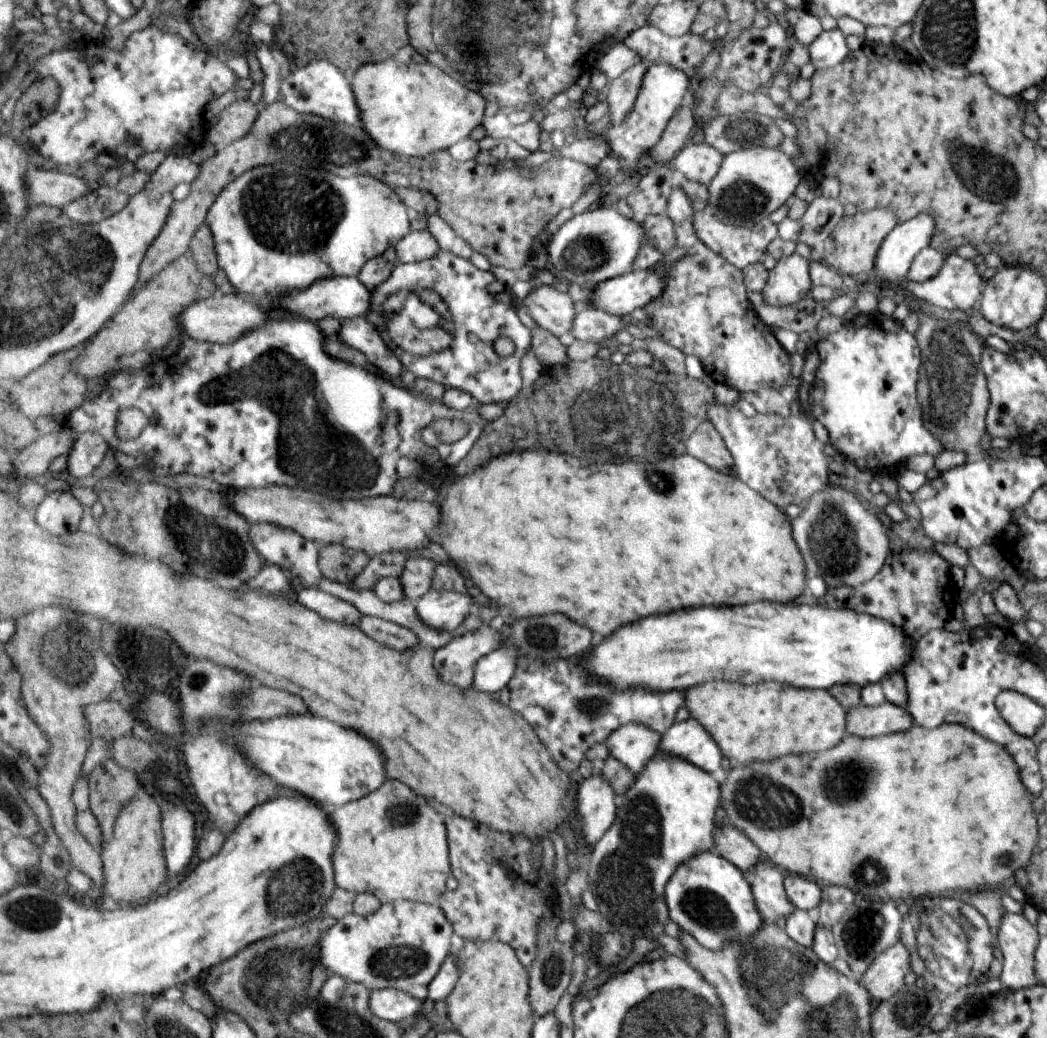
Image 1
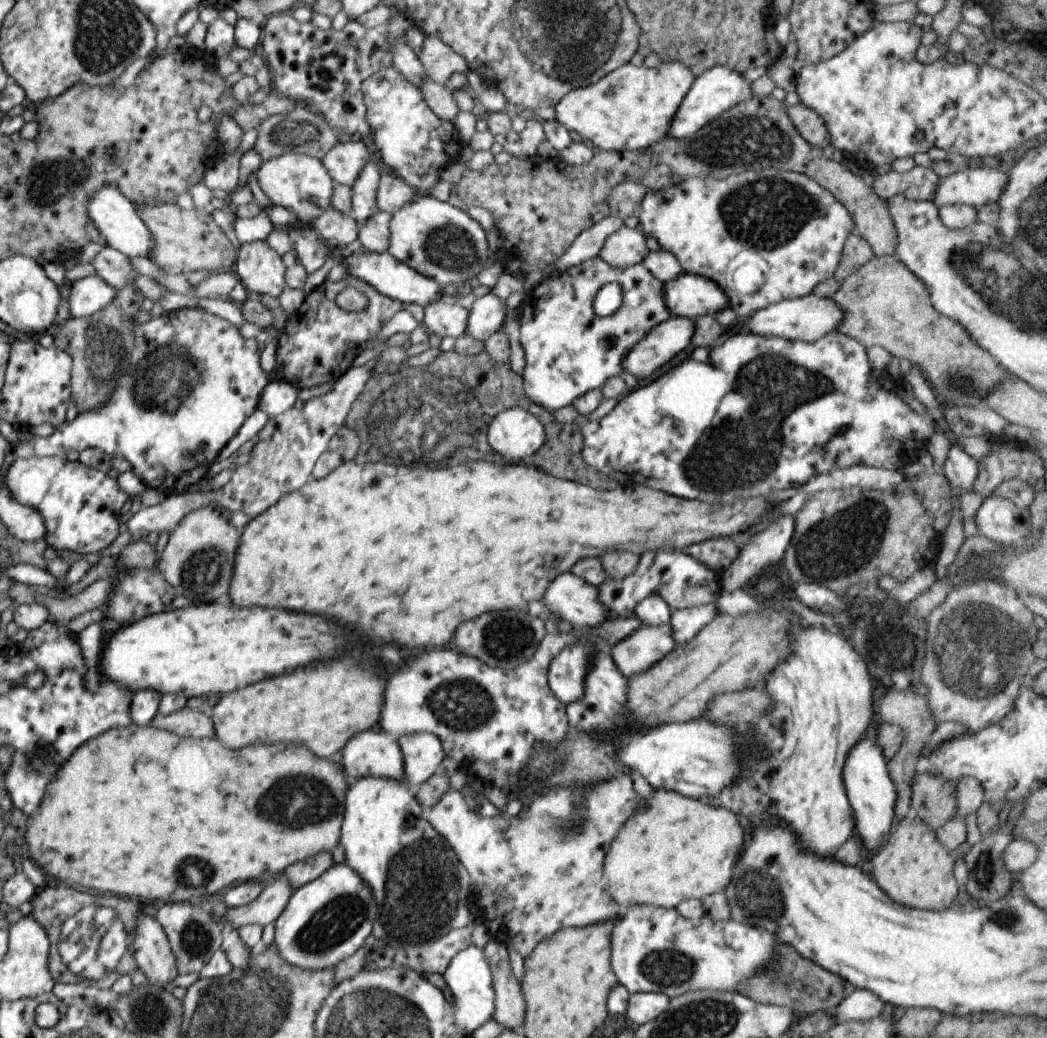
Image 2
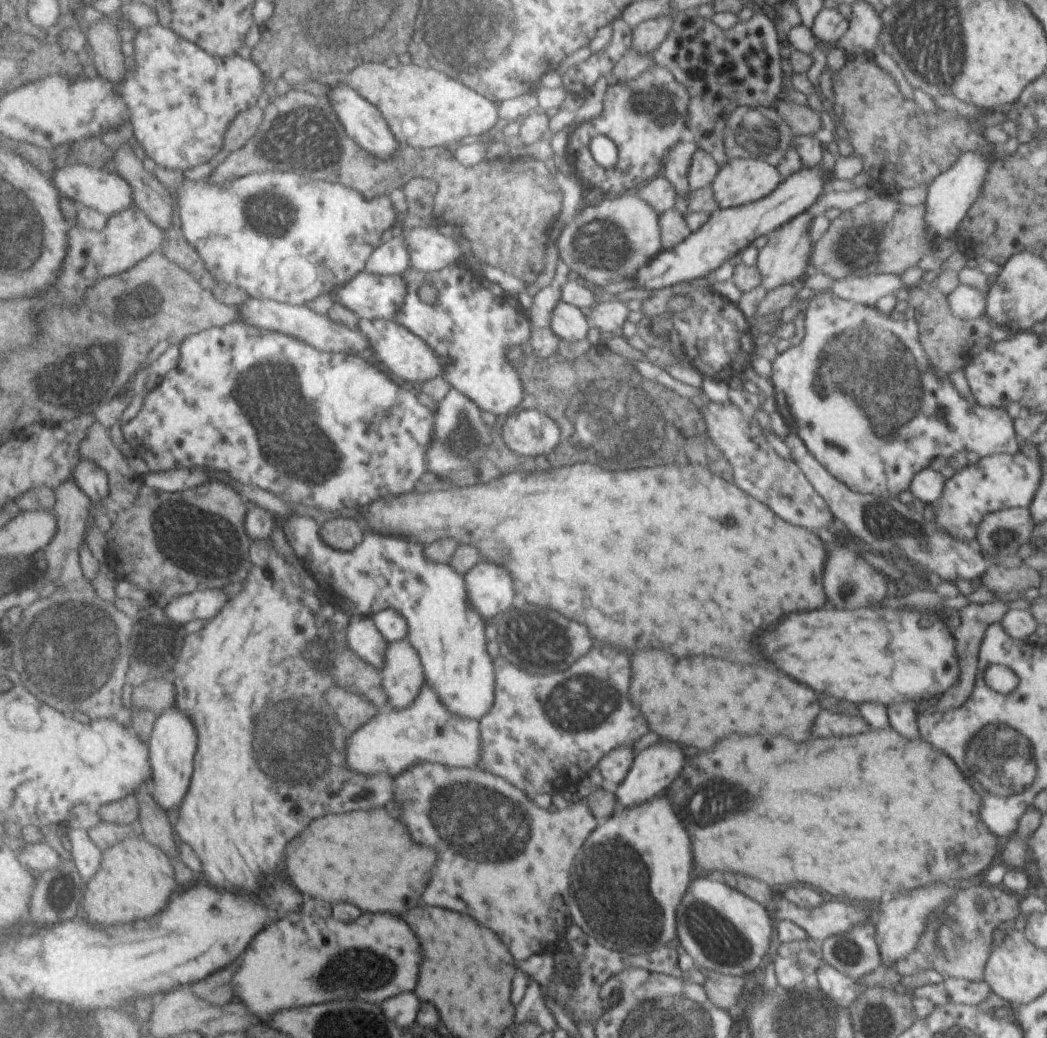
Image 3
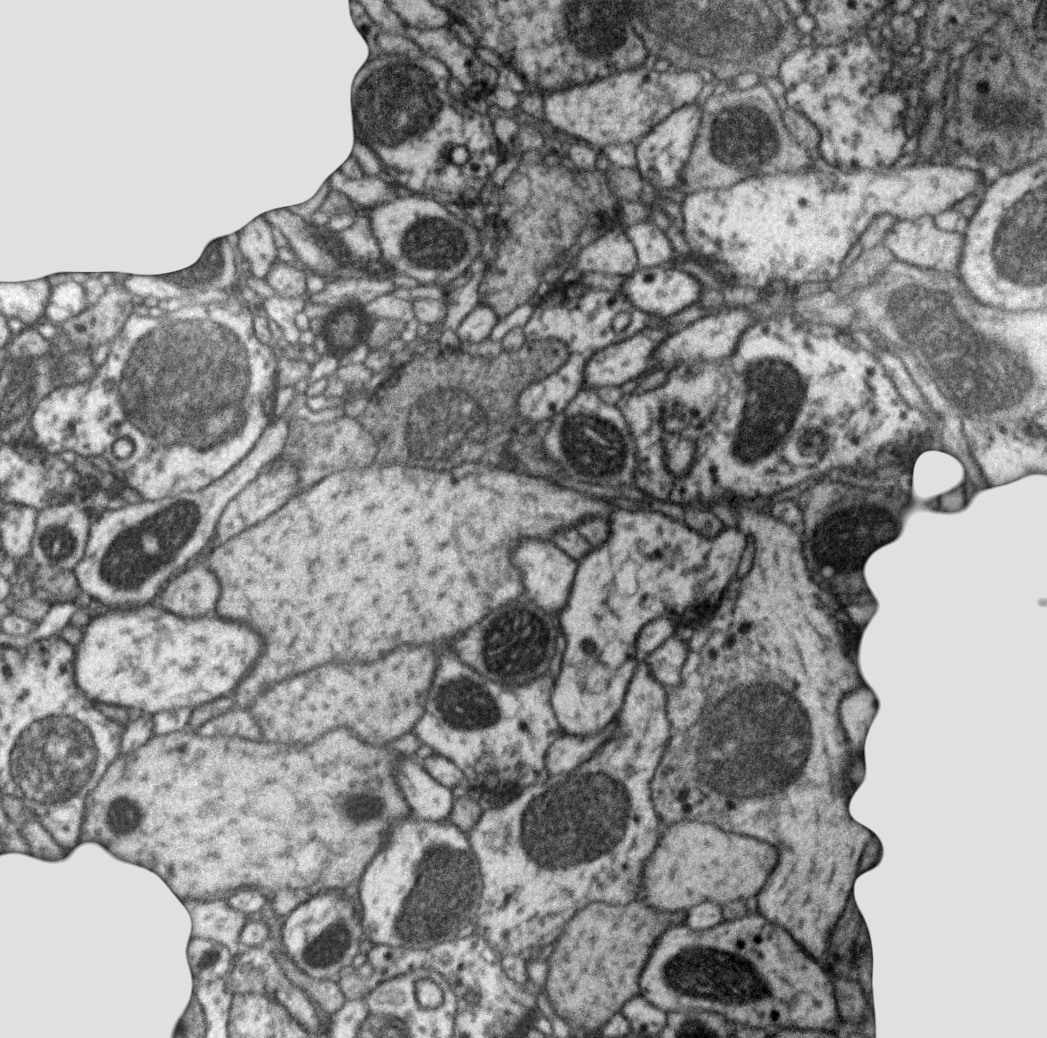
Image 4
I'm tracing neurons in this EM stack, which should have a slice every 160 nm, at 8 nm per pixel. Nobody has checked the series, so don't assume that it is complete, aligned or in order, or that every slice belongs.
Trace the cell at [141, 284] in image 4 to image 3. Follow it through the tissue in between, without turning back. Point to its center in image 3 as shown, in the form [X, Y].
[862, 290]

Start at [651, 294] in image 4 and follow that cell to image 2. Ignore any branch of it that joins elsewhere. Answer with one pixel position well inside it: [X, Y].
[687, 297]

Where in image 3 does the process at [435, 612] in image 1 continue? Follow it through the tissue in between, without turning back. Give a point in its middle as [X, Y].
[490, 590]

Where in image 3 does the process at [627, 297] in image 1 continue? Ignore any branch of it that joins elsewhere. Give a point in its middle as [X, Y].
[728, 232]

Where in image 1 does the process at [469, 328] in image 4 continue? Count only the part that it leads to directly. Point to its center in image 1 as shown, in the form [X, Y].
[554, 310]

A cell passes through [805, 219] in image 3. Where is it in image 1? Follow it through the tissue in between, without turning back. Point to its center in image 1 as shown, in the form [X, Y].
[790, 282]

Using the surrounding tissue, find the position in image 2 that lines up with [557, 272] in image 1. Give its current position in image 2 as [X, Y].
[489, 272]

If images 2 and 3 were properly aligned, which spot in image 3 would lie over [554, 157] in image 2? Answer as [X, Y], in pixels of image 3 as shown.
[492, 157]

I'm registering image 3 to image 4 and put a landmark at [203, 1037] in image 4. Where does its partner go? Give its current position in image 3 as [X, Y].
[843, 1037]

